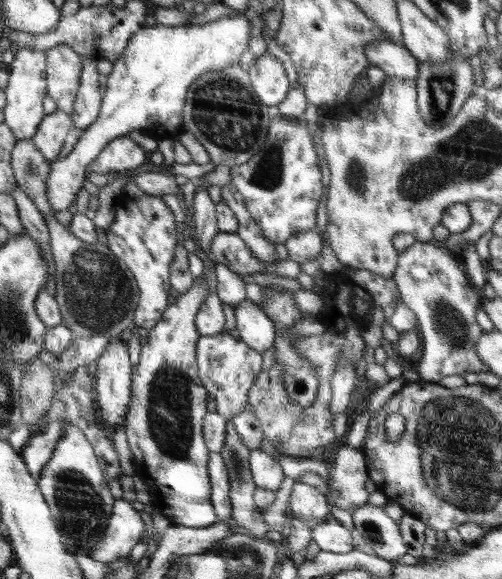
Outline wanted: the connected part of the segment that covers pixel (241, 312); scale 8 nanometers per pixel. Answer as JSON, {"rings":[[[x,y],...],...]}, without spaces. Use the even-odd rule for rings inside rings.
{"rings":[[[249,299],[234,308],[240,339],[260,353],[274,346],[275,327],[267,313]]]}

